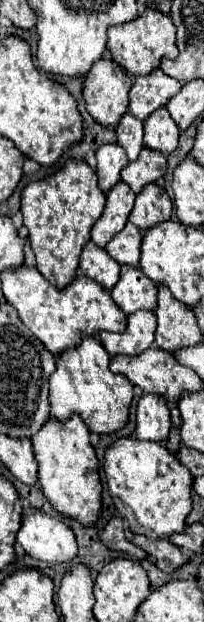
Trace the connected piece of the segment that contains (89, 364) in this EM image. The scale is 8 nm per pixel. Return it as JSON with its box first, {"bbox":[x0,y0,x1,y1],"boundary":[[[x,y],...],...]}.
{"bbox":[49,335,133,435],"boundary":[[[83,335],[83,343],[65,351],[57,359],[57,369],[49,379],[49,403],[51,413],[57,421],[67,421],[73,415],[79,415],[87,429],[97,435],[111,435],[123,429],[129,421],[129,405],[133,401],[133,385],[123,375],[109,371],[111,357],[103,345]]]}

